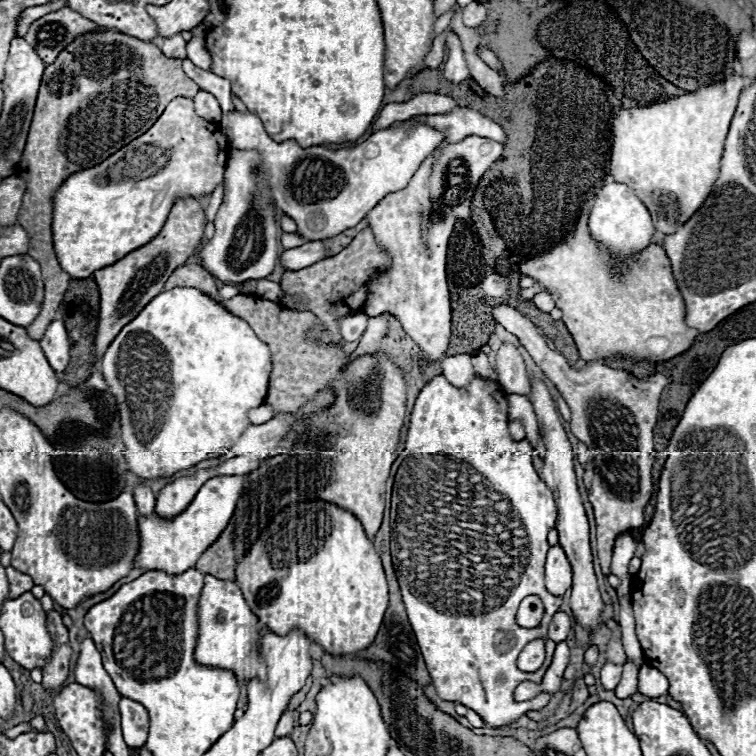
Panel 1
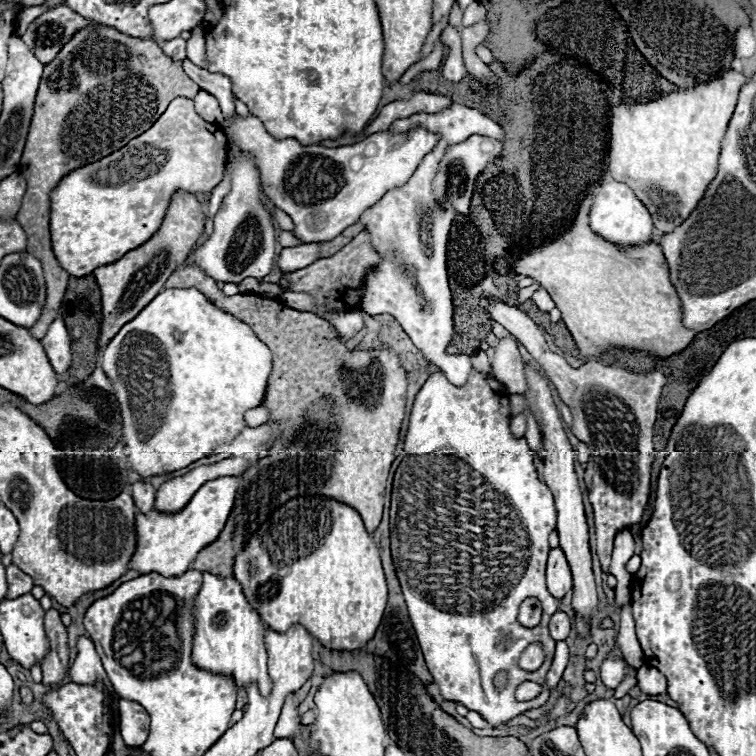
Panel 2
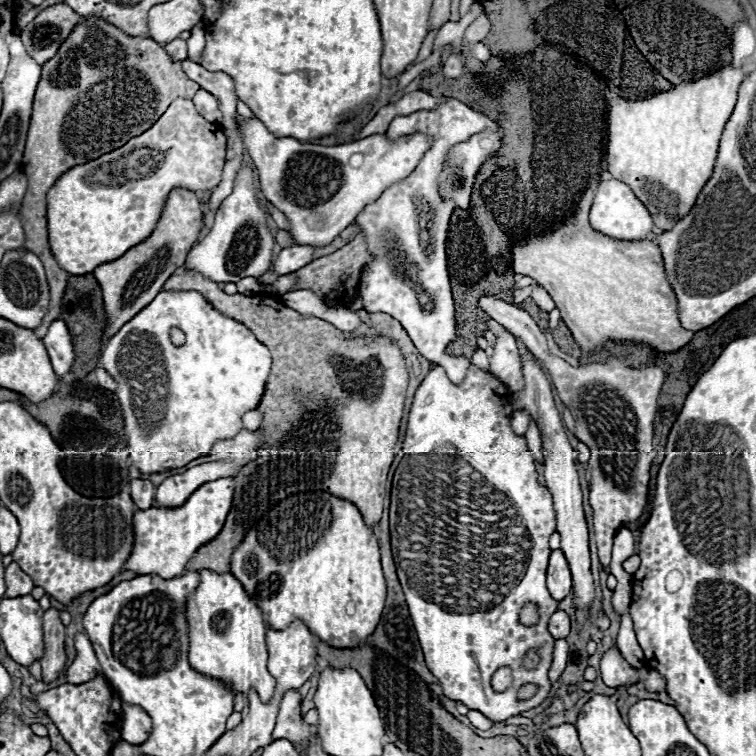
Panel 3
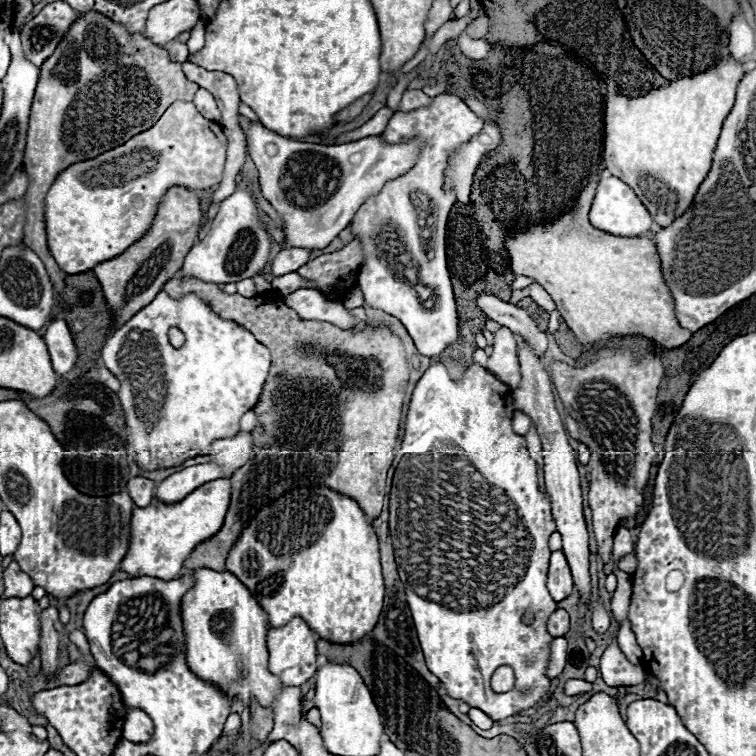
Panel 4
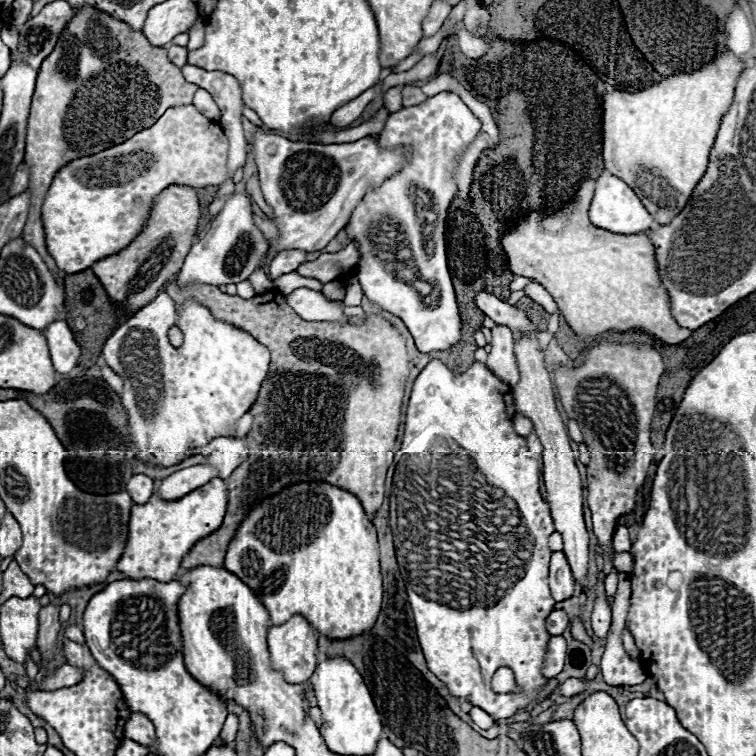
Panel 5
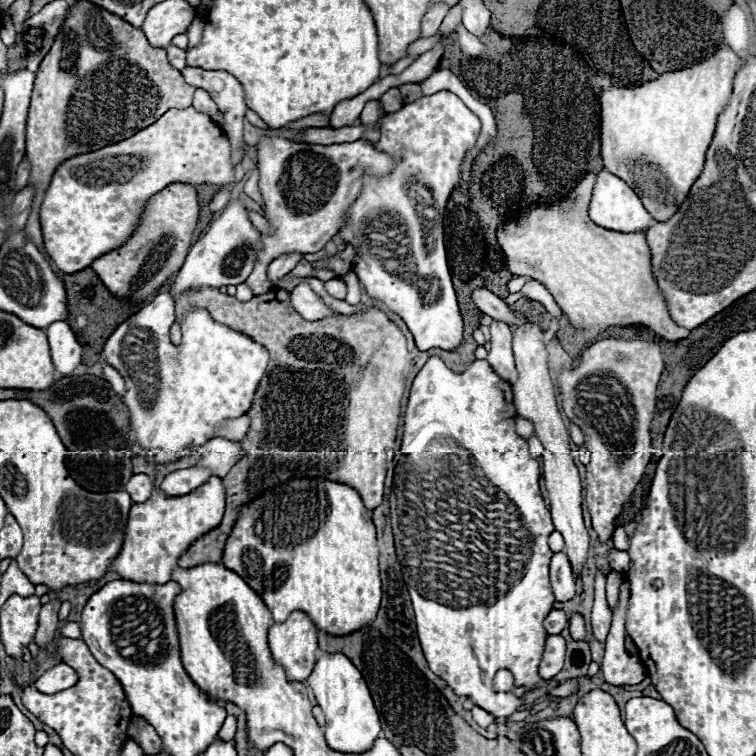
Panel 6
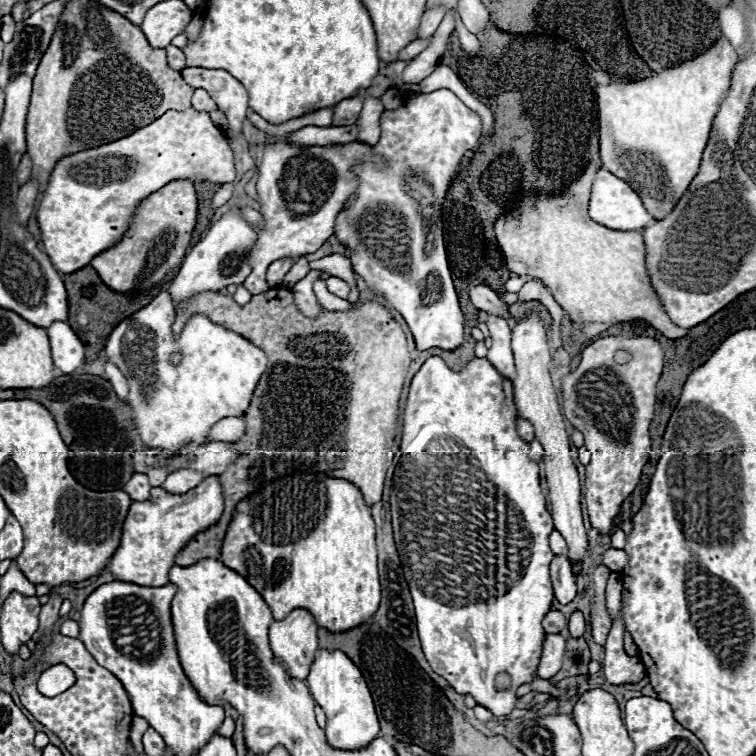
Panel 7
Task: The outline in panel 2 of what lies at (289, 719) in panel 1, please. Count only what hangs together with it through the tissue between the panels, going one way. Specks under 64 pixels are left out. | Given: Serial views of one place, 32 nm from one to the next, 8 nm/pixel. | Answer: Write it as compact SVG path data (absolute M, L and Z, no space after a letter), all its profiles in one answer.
M288 694L274 730L274 738L290 738L294 740L298 734L302 734L302 722L300 722L300 712L298 712L298 698L296 694Z

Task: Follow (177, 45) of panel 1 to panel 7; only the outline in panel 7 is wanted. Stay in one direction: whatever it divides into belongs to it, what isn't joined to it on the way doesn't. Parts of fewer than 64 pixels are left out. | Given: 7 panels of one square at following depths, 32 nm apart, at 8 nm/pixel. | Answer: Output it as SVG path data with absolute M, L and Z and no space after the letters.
M166 46L166 54L168 54L168 66L170 68L174 68L174 70L182 70L182 68L186 68L186 62L184 62L184 54L182 54L182 50L180 48L176 48L176 46Z

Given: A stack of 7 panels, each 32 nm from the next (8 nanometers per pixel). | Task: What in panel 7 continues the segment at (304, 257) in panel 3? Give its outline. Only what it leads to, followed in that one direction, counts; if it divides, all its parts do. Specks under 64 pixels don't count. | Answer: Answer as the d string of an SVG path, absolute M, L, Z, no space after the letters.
M292 258L292 260L276 260L276 262L272 262L272 266L270 266L268 272L266 272L266 282L268 282L268 286L270 286L270 288L280 286L282 280L284 280L284 276L286 276L286 272L290 270L290 266L292 266L294 262L296 262L294 258Z

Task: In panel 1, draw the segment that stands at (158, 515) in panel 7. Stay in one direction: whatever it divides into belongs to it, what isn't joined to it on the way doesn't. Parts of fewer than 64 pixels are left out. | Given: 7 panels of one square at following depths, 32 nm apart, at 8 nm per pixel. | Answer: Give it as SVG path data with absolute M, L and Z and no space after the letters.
M216 476L208 480L194 500L188 504L188 508L174 516L172 520L160 518L156 514L140 516L138 518L138 530L140 530L140 550L134 558L134 568L148 570L160 570L166 574L182 574L188 568L196 564L196 558L222 534L224 526L228 524L228 518L232 516L236 508L236 500L242 492L244 476Z

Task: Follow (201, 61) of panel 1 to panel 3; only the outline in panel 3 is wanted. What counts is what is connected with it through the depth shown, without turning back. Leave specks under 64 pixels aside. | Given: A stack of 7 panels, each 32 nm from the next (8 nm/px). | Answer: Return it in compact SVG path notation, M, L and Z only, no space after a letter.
M198 22L192 28L192 36L188 38L188 56L192 62L200 56L200 50L204 50L204 22Z

